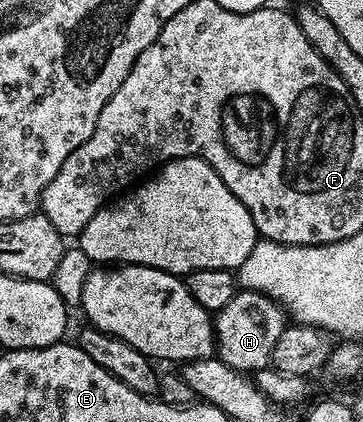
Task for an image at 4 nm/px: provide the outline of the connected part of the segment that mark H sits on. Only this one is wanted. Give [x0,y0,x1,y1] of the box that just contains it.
[214,289,289,373]

